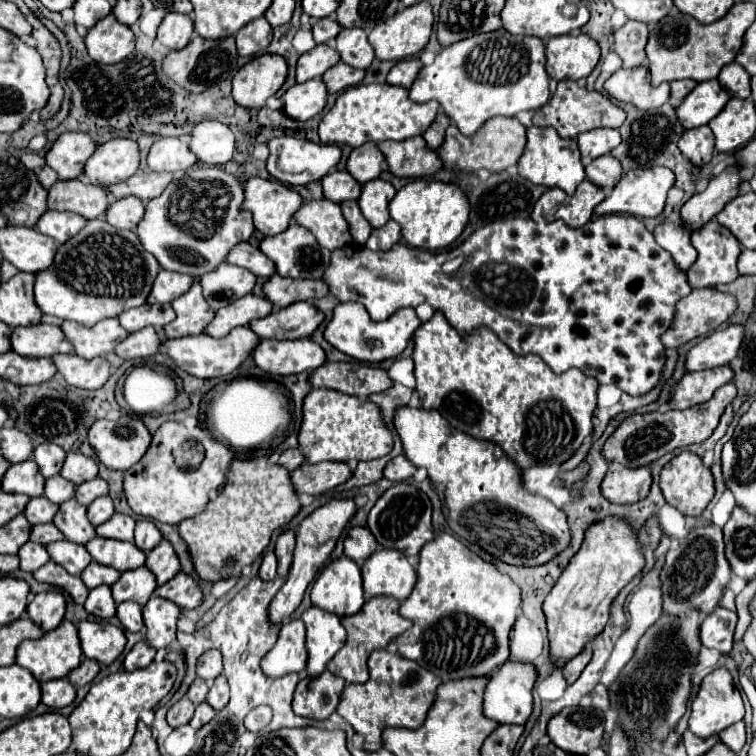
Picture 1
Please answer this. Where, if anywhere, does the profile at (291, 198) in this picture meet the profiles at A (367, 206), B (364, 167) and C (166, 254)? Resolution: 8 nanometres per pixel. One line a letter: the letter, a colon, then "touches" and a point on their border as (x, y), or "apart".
A: apart
B: apart
C: touches (247, 209)

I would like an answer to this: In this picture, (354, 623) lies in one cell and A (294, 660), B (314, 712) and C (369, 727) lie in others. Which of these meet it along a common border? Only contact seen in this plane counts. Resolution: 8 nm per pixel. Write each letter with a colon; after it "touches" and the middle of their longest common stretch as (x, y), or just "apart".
A: apart
B: touches (336, 676)
C: touches (367, 667)

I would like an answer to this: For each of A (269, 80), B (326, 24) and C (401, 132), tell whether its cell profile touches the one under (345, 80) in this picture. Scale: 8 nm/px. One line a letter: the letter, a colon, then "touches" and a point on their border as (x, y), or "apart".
A: apart
B: apart
C: touches (349, 87)

